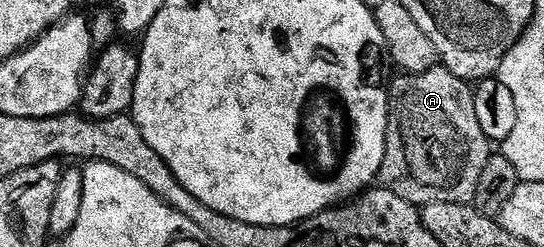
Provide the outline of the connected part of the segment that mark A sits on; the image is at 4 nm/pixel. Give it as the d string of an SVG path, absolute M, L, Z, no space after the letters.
M444 67L429 69L426 73L397 75L389 85L389 130L387 147L383 155L380 184L399 199L424 207L431 203L459 203L468 205L475 199L483 167L491 155L491 142L479 127L479 115L475 115L475 89L470 82L451 75Z

